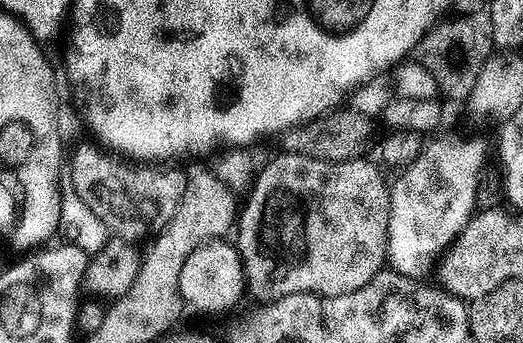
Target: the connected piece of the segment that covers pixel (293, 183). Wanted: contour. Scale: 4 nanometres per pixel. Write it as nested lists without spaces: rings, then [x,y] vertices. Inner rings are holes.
[[[280,151],[280,156],[275,156],[267,165],[258,169],[254,185],[249,193],[249,204],[241,208],[237,216],[237,232],[239,240],[237,247],[239,257],[243,259],[243,272],[245,275],[246,289],[256,296],[259,302],[274,302],[283,296],[297,294],[298,292],[316,292],[318,296],[336,296],[349,294],[353,290],[361,290],[373,274],[384,271],[387,264],[387,235],[389,234],[389,206],[391,205],[391,189],[388,181],[383,181],[380,165],[371,158],[346,160],[345,162],[329,162],[318,160],[312,156],[303,156],[299,152]]]

